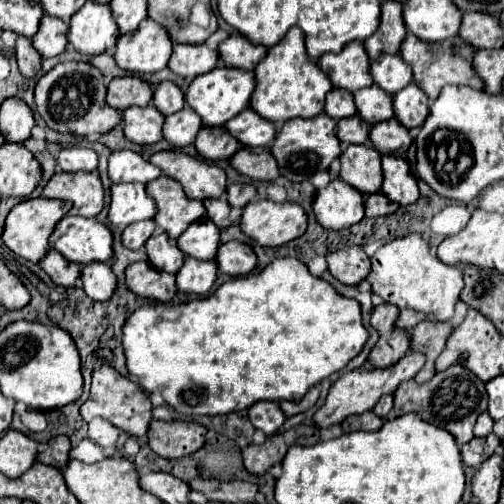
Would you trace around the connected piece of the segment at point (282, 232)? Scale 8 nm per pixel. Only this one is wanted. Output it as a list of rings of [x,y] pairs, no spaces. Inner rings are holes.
[[[262,199],[244,207],[240,227],[256,243],[280,247],[304,235],[308,227],[308,215],[298,203],[274,203]]]

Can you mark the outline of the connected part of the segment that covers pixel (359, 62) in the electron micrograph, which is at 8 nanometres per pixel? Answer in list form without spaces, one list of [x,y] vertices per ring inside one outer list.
[[[360,41],[348,43],[340,53],[322,55],[322,59],[318,59],[318,65],[330,77],[334,87],[358,91],[372,85],[370,59]]]

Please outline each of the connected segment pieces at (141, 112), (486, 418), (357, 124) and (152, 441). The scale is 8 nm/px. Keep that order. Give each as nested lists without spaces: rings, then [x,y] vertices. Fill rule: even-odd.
[[[150,103],[146,107],[128,107],[124,113],[124,133],[130,141],[134,143],[158,143],[164,139],[162,135],[162,125],[164,125],[164,115]]]
[[[488,411],[480,413],[478,419],[476,419],[476,425],[474,425],[474,437],[486,437],[488,433],[492,433],[492,417],[488,415]]]
[[[354,115],[346,119],[338,119],[338,139],[342,143],[368,143],[370,137],[370,125]]]
[[[152,421],[148,427],[148,447],[164,457],[178,459],[204,445],[206,429],[192,421]]]

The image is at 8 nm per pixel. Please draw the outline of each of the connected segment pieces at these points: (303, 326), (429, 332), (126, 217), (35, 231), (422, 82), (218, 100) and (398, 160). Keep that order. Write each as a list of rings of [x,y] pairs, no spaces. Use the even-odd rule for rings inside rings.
[[[290,257],[274,259],[262,273],[226,281],[212,295],[208,295],[204,299],[192,299],[182,305],[166,305],[166,303],[144,305],[144,307],[136,309],[126,319],[126,323],[122,327],[122,347],[124,347],[124,355],[126,355],[128,373],[138,377],[138,385],[142,387],[142,391],[146,391],[146,393],[158,391],[164,397],[168,407],[172,407],[178,415],[188,417],[188,419],[192,419],[196,415],[214,417],[214,415],[226,415],[232,411],[244,411],[244,409],[250,409],[258,401],[282,401],[282,399],[298,401],[312,385],[316,385],[318,381],[322,381],[322,379],[330,377],[332,373],[340,371],[342,367],[346,367],[346,363],[362,351],[366,339],[368,339],[368,331],[362,325],[358,303],[354,303],[354,299],[342,299],[342,295],[338,295],[324,279],[312,277],[304,263],[300,263],[298,259],[290,259]]]
[[[418,323],[418,327],[410,333],[410,349],[422,351],[426,355],[426,363],[422,371],[416,373],[416,383],[426,383],[434,377],[434,361],[440,355],[440,351],[446,345],[446,339],[450,335],[452,327],[448,323]]]
[[[118,183],[112,185],[112,203],[108,219],[118,225],[126,227],[134,221],[154,219],[158,207],[154,199],[146,193],[144,183]]]
[[[36,197],[36,199],[26,199],[22,203],[18,203],[8,219],[6,219],[6,227],[4,227],[4,243],[20,257],[28,259],[28,261],[40,261],[46,253],[48,253],[48,239],[56,227],[56,223],[70,211],[72,203],[70,201],[60,201],[60,199],[48,199],[48,197]]]
[[[408,33],[404,43],[402,43],[402,59],[412,67],[414,71],[414,83],[428,95],[430,101],[434,101],[440,93],[440,89],[444,85],[468,85],[468,87],[474,87],[474,89],[484,89],[484,81],[474,75],[474,69],[472,69],[472,59],[474,59],[474,53],[476,49],[462,41],[460,37],[450,37],[450,39],[444,39],[444,41],[422,41],[418,39],[416,35]]]
[[[222,65],[204,75],[198,75],[190,83],[190,87],[186,91],[186,103],[202,117],[204,125],[208,125],[208,127],[224,125],[232,117],[236,117],[240,111],[250,107],[250,97],[254,93],[254,87],[256,87],[256,79],[254,79],[252,71]]]
[[[384,155],[382,157],[384,169],[384,185],[382,193],[400,205],[410,205],[420,197],[418,183],[410,165],[404,157],[398,155]]]

